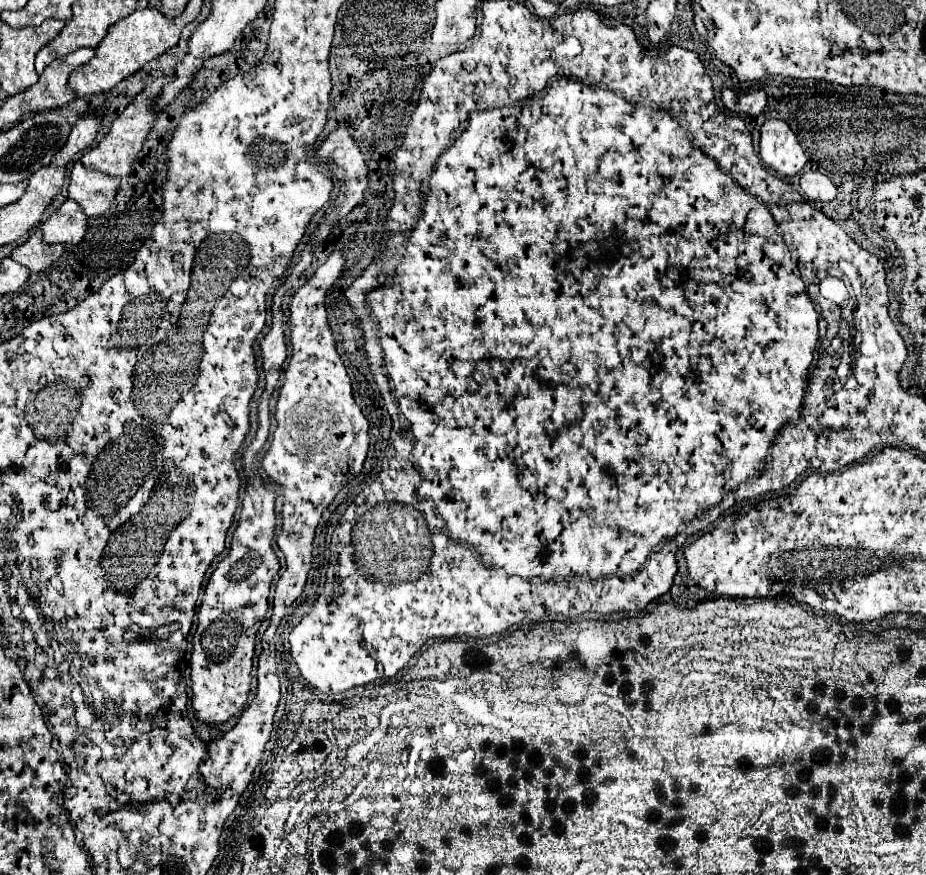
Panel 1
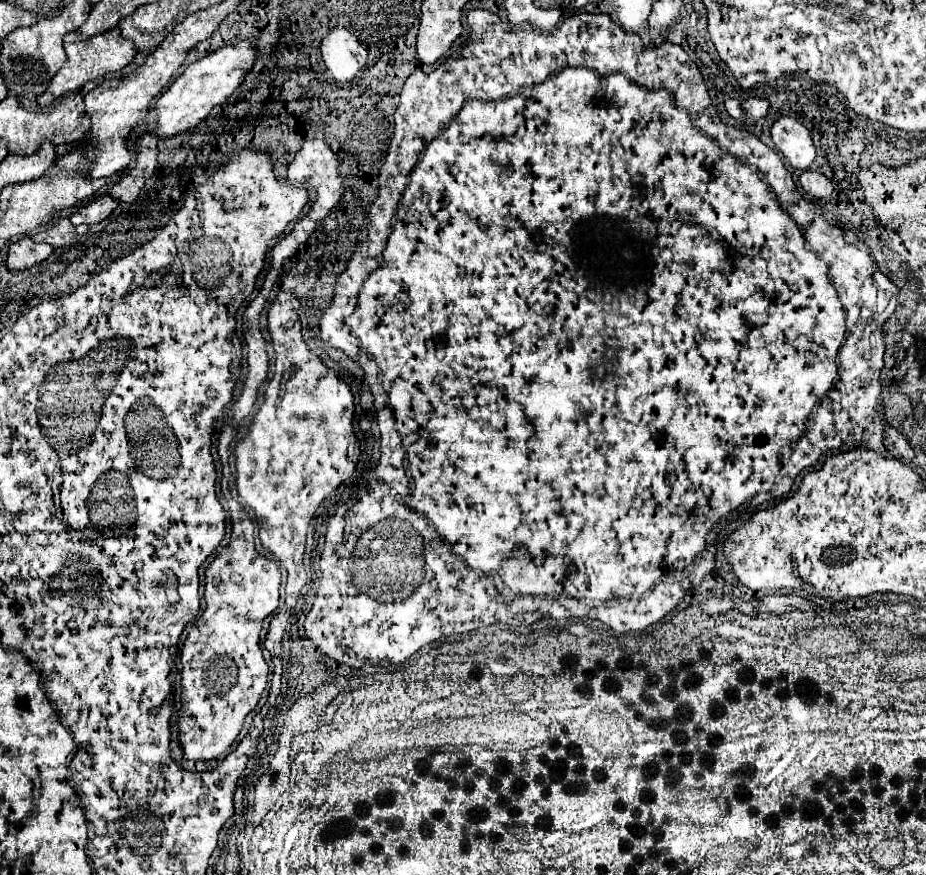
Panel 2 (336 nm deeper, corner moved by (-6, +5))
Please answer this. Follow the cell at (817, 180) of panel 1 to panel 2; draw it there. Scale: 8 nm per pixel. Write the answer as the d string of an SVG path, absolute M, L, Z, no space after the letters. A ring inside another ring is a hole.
M804 170L800 174L800 186L814 198L828 198L834 190L832 182L822 172L816 170Z

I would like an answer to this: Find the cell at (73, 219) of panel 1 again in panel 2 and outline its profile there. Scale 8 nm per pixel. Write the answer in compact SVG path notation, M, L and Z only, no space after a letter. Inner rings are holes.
M102 194L102 196L98 196L98 198L94 198L92 202L80 206L78 210L74 210L72 216L70 216L70 222L72 222L74 226L78 226L78 224L96 224L96 222L102 222L102 220L106 220L106 218L116 210L116 206L118 206L118 200L110 198L108 194Z

